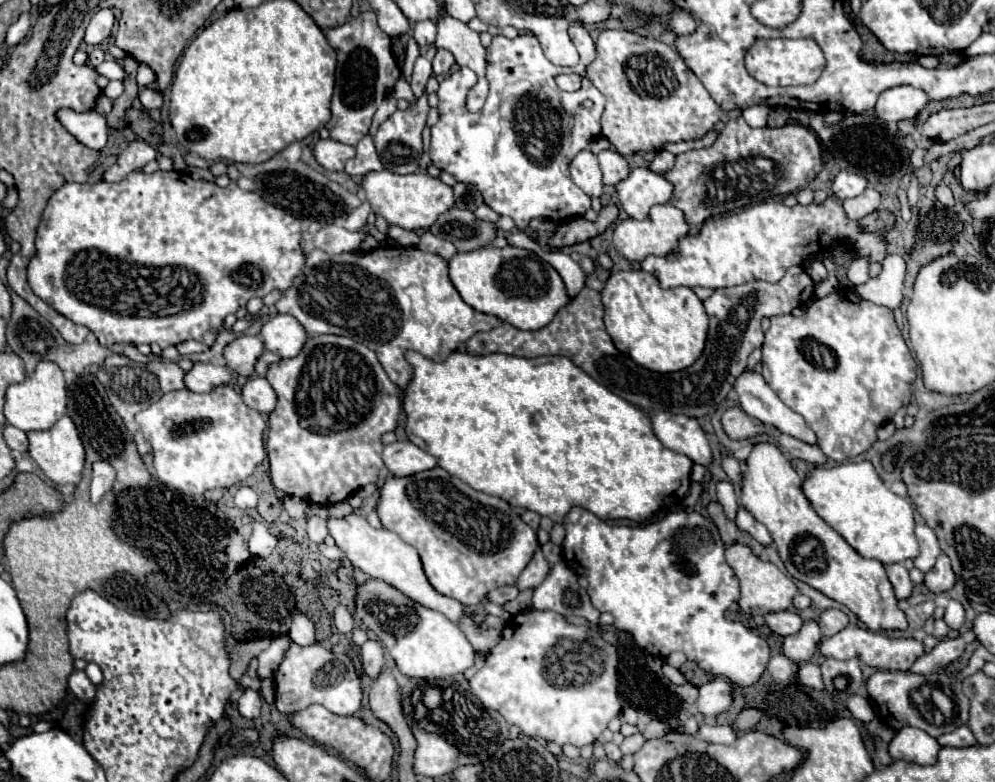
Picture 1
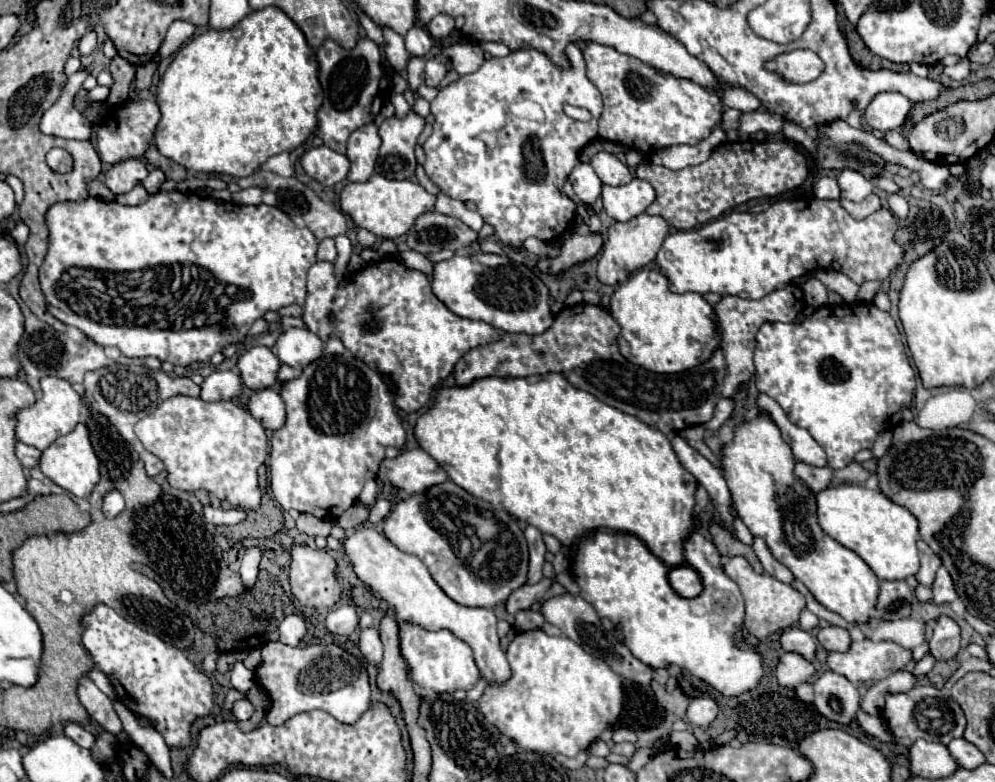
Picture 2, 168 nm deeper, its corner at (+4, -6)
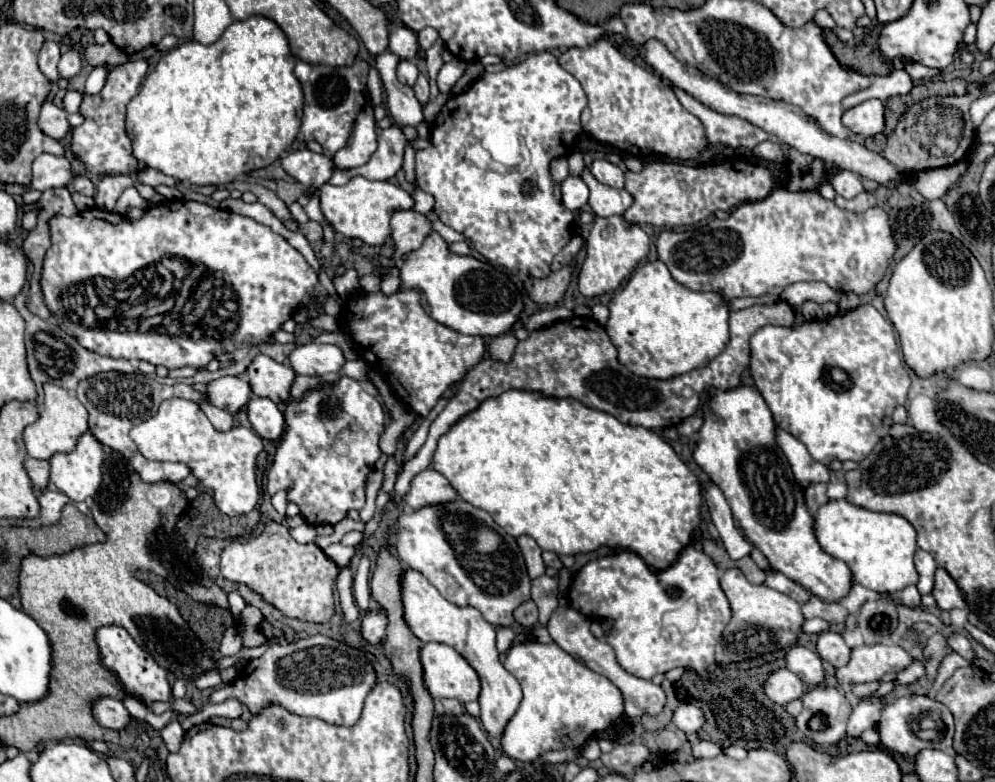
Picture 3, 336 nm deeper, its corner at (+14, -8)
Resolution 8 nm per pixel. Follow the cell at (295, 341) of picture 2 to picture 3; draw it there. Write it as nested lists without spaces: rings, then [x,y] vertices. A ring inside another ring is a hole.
[[[309,343],[309,345],[297,345],[297,349],[289,355],[291,367],[299,375],[329,375],[341,377],[341,369],[345,365],[345,355],[335,345],[321,345],[321,343]]]

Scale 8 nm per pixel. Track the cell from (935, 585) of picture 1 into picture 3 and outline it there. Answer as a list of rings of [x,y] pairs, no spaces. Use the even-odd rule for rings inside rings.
[[[937,569],[937,573],[935,573],[933,597],[939,605],[939,609],[943,609],[943,611],[951,611],[955,607],[965,607],[965,597],[961,595],[961,589],[957,587],[955,579],[945,569]]]

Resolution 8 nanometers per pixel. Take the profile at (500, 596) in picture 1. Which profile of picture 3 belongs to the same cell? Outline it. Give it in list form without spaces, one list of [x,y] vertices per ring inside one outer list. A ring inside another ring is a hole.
[[[527,601],[517,607],[515,611],[515,621],[521,623],[521,627],[531,629],[537,625],[537,605],[533,601]]]

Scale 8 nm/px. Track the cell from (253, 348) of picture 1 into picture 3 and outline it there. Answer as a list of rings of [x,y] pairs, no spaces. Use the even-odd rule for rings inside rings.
[[[257,355],[247,367],[247,377],[251,391],[257,397],[267,397],[277,405],[285,405],[291,399],[289,391],[295,381],[295,371],[289,365],[277,363],[265,355]]]

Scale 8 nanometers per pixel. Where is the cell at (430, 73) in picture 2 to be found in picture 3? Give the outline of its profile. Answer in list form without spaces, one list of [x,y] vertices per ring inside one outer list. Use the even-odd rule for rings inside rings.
[[[419,75],[413,91],[415,91],[415,97],[419,99],[421,105],[427,105],[429,103],[429,81],[427,81],[425,75]]]

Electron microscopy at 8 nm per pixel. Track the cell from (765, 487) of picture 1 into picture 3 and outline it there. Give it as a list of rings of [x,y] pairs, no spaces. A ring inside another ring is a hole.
[[[741,385],[729,391],[715,389],[709,399],[709,409],[705,411],[703,425],[699,429],[699,441],[693,451],[693,459],[709,475],[709,479],[723,491],[737,525],[743,529],[747,539],[769,559],[775,571],[787,575],[789,579],[805,587],[809,593],[825,601],[841,601],[851,589],[853,575],[847,563],[827,555],[817,543],[813,517],[809,515],[807,505],[805,505],[803,487],[793,477],[789,461],[785,459],[783,451],[777,445],[775,427],[777,425],[775,425],[773,413],[755,387]]]

